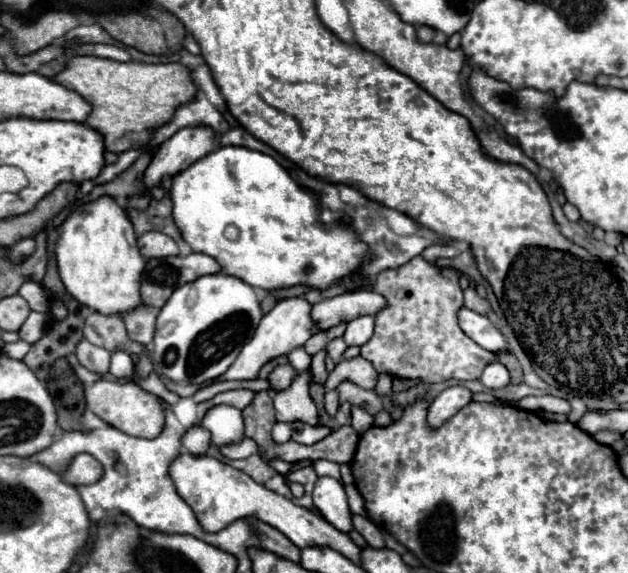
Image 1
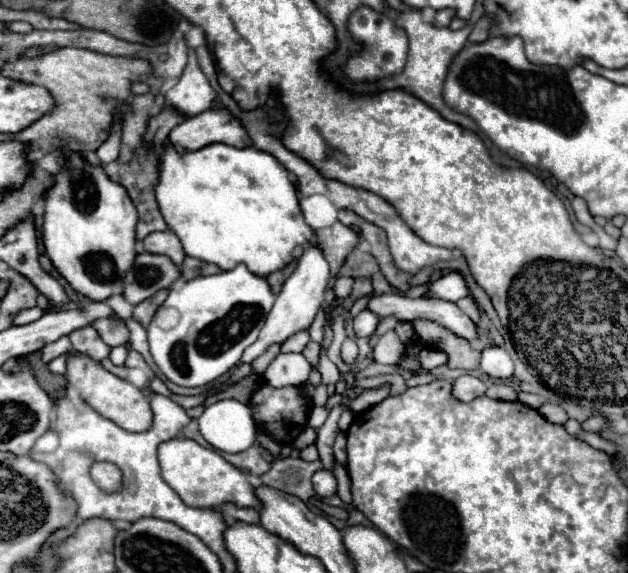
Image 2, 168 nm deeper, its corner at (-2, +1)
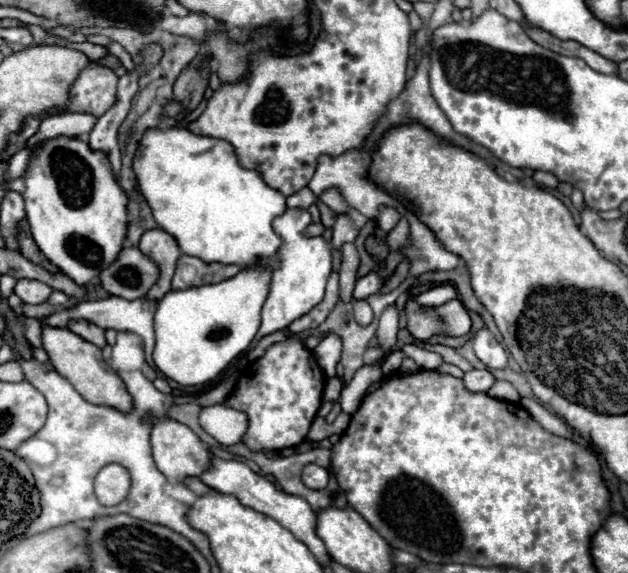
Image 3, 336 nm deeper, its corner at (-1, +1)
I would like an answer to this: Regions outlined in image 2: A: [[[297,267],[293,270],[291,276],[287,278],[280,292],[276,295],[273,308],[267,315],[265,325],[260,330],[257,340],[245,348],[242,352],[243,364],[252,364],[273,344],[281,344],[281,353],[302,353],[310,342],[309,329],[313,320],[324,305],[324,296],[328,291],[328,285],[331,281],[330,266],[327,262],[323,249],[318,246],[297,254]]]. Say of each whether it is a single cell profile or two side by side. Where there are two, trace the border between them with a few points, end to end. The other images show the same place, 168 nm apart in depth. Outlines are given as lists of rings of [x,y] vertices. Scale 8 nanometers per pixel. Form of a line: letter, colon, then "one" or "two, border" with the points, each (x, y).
A: two, border (307, 331), (301, 330), (295, 335), (291, 335), (282, 345)

